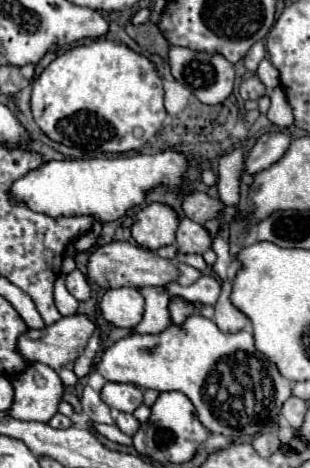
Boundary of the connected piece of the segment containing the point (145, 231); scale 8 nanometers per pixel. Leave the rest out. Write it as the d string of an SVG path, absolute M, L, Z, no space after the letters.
M151 203L135 215L131 235L137 241L137 245L157 251L175 241L177 225L179 217L171 207L163 203Z

